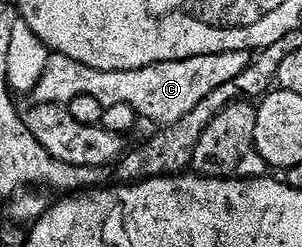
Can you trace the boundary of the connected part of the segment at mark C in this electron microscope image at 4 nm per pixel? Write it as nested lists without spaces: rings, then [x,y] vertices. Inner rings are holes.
[[[237,50],[192,56],[188,60],[175,62],[157,62],[148,68],[128,72],[104,72],[88,68],[63,54],[51,53],[44,68],[44,76],[40,76],[40,84],[35,88],[33,97],[69,100],[76,96],[92,96],[100,100],[103,108],[126,104],[143,119],[146,117],[150,122],[167,124],[187,116],[188,112],[196,108],[200,100],[204,100],[210,92],[216,91],[216,88],[229,82],[234,83],[236,78],[248,68],[251,59],[247,51]]]

